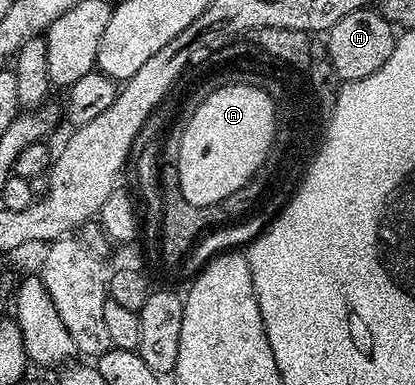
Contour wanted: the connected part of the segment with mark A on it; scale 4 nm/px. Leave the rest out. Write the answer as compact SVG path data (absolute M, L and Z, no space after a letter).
M235 85L222 87L210 96L192 114L184 128L183 139L176 145L177 169L179 174L179 190L184 196L187 207L217 207L226 196L232 196L237 189L248 184L257 172L267 165L270 149L274 145L273 120L275 99L268 90L256 86Z

